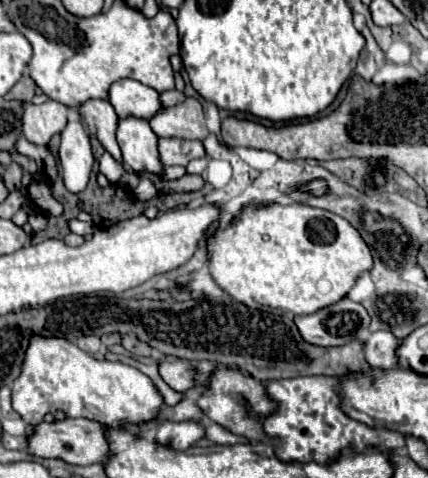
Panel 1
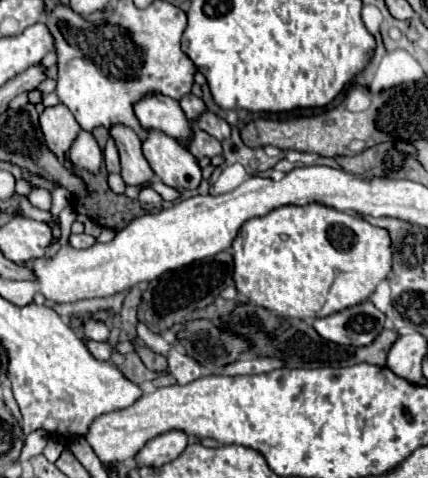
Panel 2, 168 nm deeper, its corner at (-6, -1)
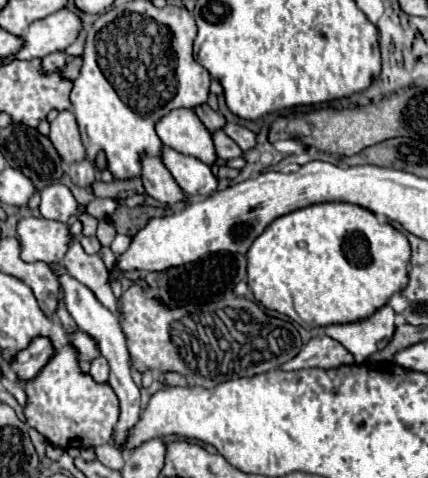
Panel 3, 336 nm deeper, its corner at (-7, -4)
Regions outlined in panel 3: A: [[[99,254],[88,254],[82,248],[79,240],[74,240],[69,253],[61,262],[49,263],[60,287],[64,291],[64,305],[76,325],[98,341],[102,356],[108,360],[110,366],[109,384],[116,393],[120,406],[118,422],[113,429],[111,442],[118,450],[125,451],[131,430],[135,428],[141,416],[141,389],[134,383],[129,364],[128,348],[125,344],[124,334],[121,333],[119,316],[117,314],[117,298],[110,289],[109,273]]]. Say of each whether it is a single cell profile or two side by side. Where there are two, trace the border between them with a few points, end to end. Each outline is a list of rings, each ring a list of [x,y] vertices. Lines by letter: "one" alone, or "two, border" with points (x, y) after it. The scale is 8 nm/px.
A: two, border (61, 262), (60, 264), (69, 273), (85, 284), (107, 308), (116, 314)

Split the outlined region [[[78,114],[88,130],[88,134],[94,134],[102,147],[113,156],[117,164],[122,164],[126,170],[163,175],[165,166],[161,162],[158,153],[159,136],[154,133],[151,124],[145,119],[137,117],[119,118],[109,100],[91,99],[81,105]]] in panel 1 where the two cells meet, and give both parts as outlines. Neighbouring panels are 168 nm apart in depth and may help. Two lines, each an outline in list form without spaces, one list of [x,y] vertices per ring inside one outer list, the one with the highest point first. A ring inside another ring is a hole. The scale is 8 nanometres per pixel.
[[[91,99],[81,105],[78,114],[88,134],[94,134],[102,147],[117,161],[117,164],[123,165],[124,159],[116,136],[120,118],[111,102],[104,99]]]
[[[137,117],[120,118],[118,121],[117,142],[121,149],[126,170],[163,175],[165,166],[158,153],[159,136],[151,124]]]

